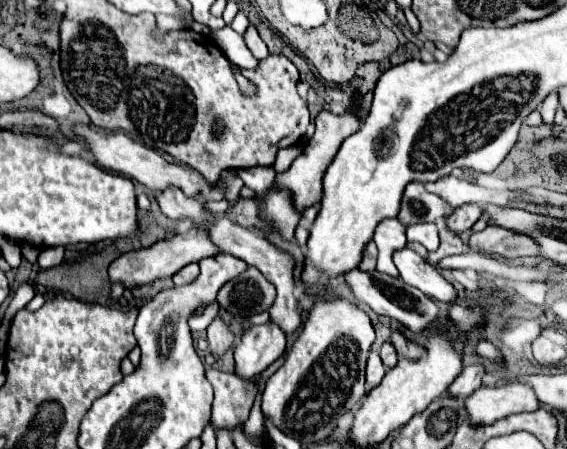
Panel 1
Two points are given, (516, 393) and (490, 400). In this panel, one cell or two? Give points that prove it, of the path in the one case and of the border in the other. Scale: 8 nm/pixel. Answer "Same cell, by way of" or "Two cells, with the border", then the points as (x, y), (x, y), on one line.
Same cell, by way of (502, 393)

